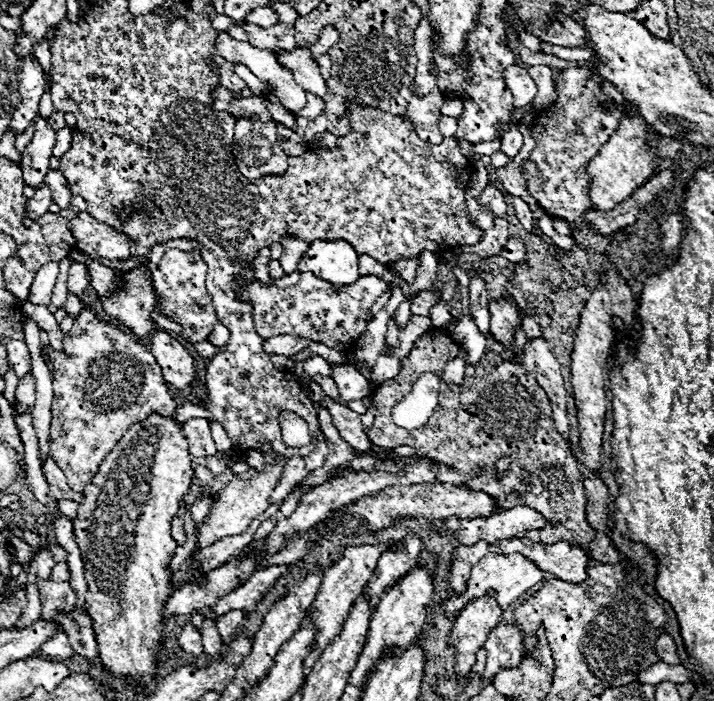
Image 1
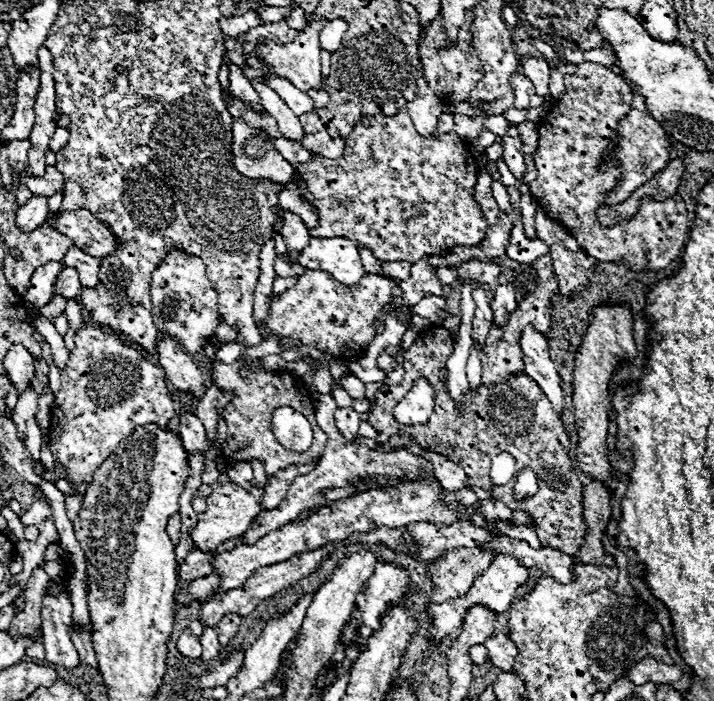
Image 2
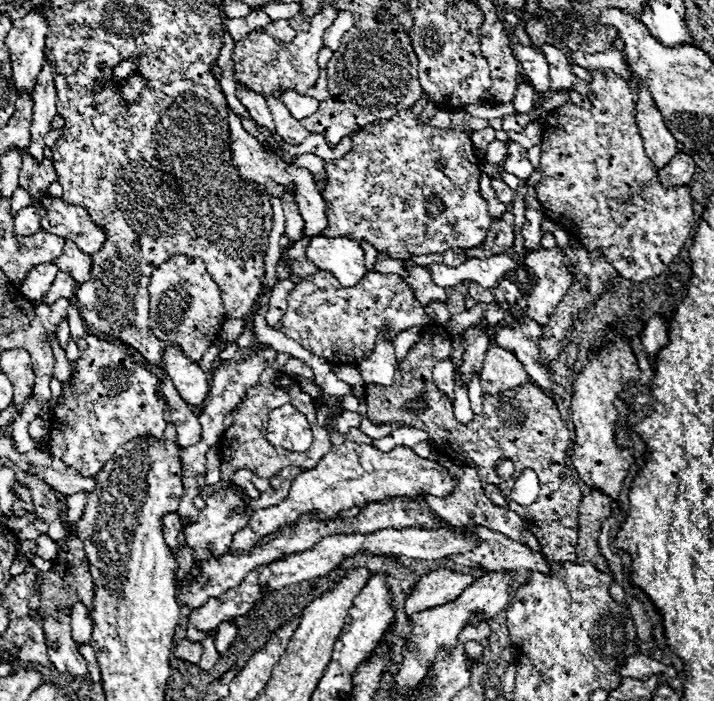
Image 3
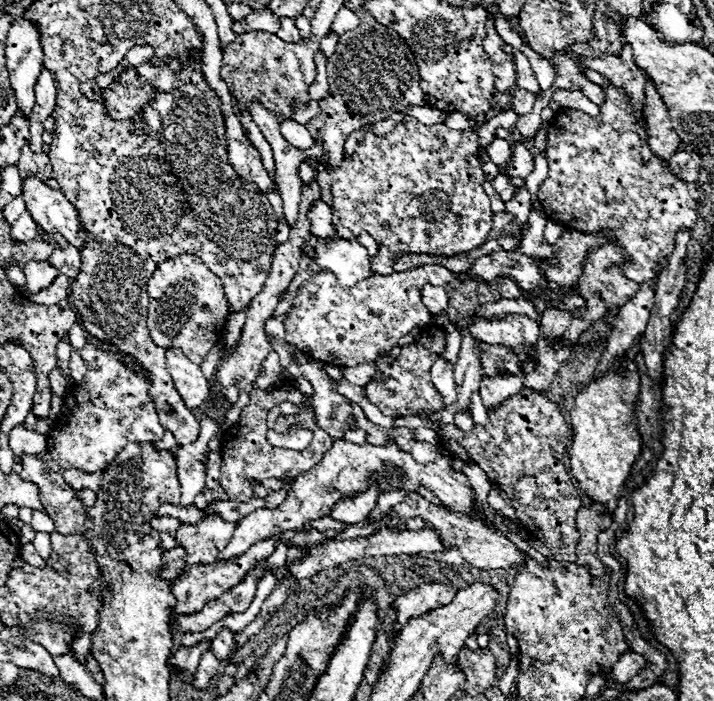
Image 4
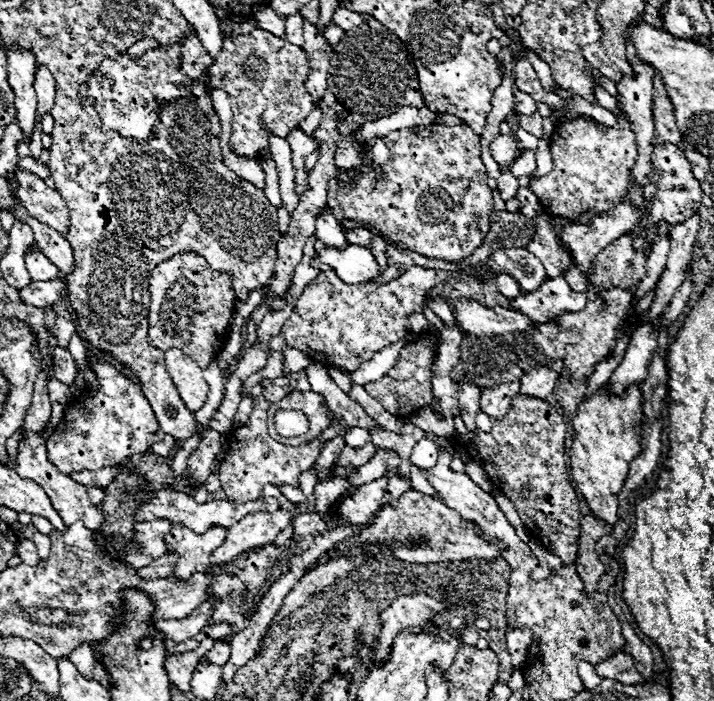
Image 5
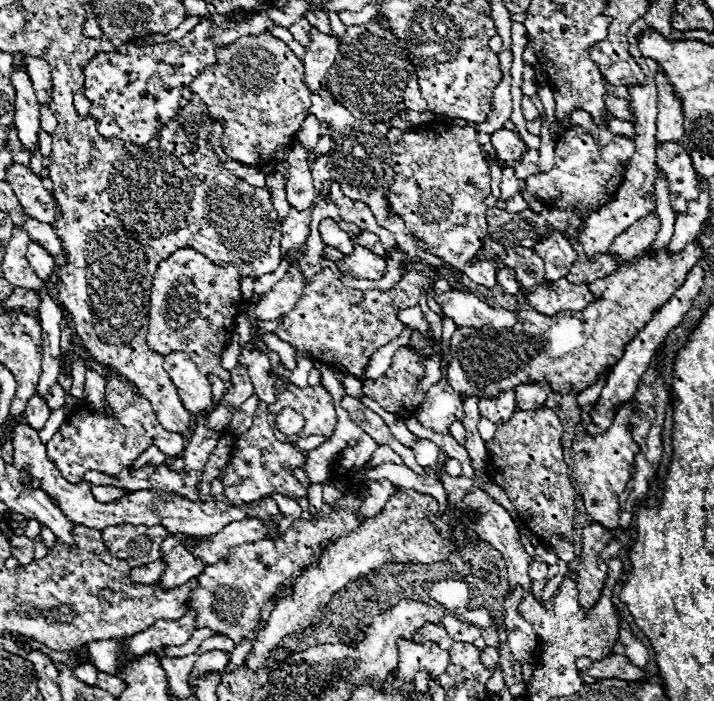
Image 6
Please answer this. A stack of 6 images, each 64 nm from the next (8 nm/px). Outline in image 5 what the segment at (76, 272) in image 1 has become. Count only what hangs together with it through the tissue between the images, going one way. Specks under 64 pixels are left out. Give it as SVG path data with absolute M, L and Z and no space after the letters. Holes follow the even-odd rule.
M56 278L52 282L40 282L40 284L30 284L28 288L22 288L20 300L24 304L34 304L38 308L44 308L64 298L64 292L66 292L66 282L62 278Z

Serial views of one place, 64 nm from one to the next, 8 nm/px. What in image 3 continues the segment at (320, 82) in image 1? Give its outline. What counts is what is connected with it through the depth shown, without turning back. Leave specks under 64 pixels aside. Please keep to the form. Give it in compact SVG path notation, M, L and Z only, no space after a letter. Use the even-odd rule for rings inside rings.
M332 6L326 10L320 10L310 20L310 30L300 32L288 44L282 44L268 34L250 32L248 36L244 36L240 42L234 44L234 52L232 52L234 80L252 88L258 94L266 92L266 94L274 94L276 98L280 98L282 88L290 88L290 90L296 90L298 94L306 94L306 90L312 88L312 84L316 84L320 76L318 52L322 48L322 34L334 22L334 18L336 18L336 10Z

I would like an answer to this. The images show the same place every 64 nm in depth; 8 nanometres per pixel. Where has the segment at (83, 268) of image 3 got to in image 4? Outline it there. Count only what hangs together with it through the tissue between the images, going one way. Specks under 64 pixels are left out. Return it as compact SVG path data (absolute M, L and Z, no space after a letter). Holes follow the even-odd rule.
M40 228L40 234L46 234L48 238L54 238L58 242L56 252L50 256L50 264L54 264L54 268L58 268L60 274L66 274L68 278L76 278L82 266L80 250L72 246L68 240L64 240L60 234L48 234L42 228Z

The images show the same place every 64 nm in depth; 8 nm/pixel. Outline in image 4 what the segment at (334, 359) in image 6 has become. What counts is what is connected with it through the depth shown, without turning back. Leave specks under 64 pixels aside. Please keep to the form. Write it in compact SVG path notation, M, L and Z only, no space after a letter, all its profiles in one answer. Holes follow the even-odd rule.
M426 264L388 276L372 274L352 288L340 286L332 272L314 274L298 288L286 320L286 340L324 364L344 368L372 362L380 350L394 348L412 328L430 322L430 312L420 300L420 288L426 282L446 286L456 278L458 274L438 264Z

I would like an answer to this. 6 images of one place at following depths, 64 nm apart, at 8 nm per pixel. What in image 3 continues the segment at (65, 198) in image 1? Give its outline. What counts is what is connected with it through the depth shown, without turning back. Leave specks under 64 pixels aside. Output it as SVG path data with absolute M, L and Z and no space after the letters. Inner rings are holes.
M24 154L22 168L20 168L20 186L28 190L34 198L42 198L42 194L48 194L48 186L56 182L56 172L50 160L42 160L40 164L30 156Z

